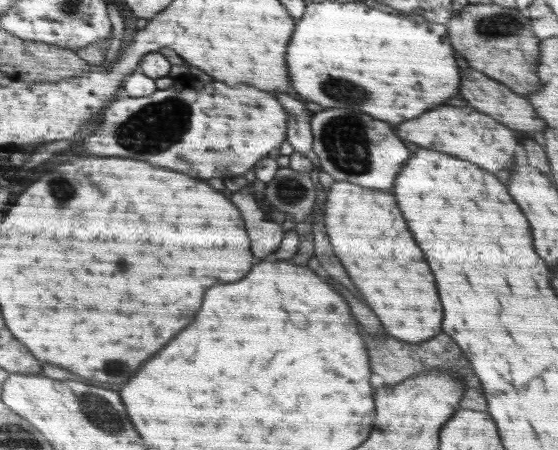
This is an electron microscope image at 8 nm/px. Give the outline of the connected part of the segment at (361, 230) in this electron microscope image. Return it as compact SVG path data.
M335 181L327 194L324 223L337 258L353 284L387 330L409 344L420 344L441 334L443 308L435 278L403 220L395 196L347 181Z

